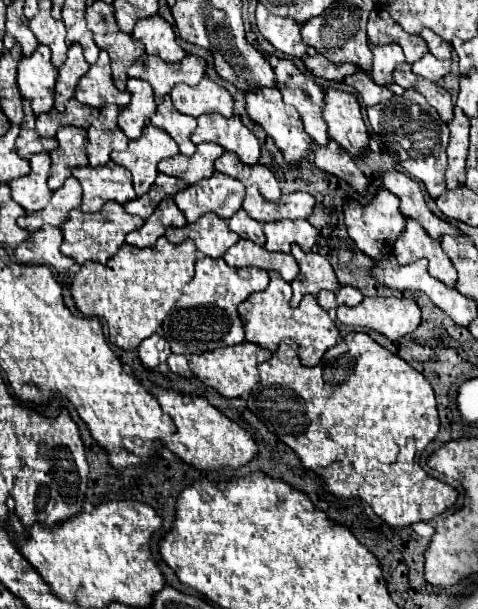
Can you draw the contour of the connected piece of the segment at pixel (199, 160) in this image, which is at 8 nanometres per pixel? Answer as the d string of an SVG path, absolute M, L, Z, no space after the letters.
M202 142L196 146L194 156L172 156L168 160L160 162L160 172L168 176L176 176L184 180L188 186L198 184L200 180L206 180L214 174L214 162L222 156L222 148L212 142Z

